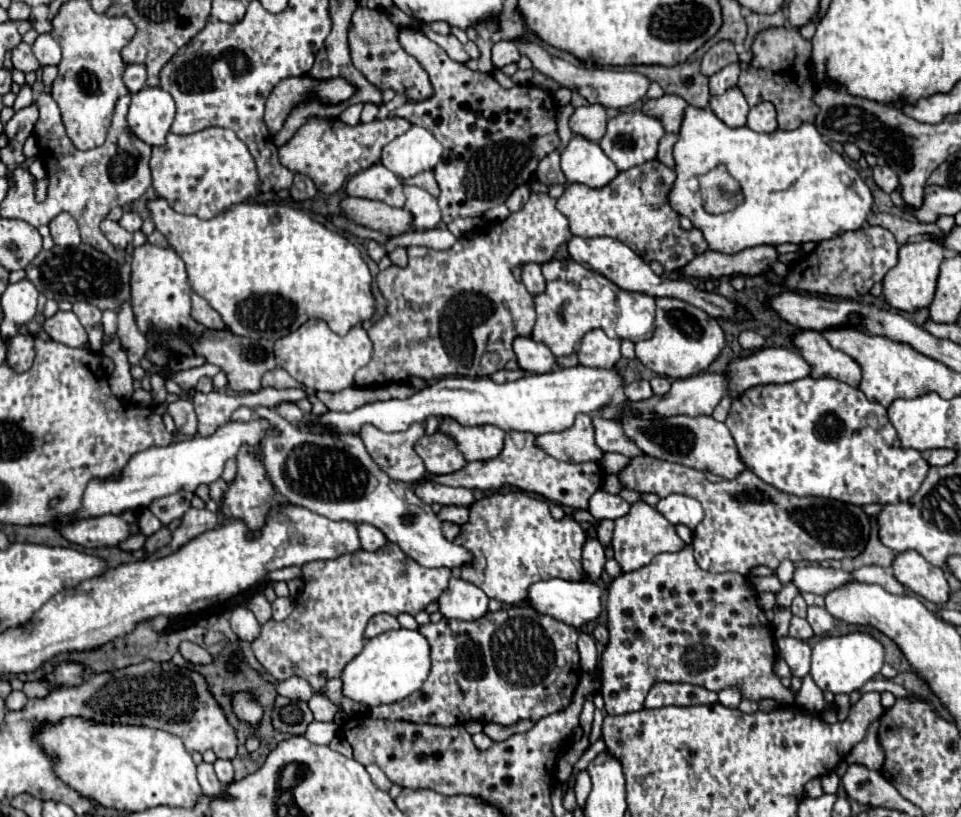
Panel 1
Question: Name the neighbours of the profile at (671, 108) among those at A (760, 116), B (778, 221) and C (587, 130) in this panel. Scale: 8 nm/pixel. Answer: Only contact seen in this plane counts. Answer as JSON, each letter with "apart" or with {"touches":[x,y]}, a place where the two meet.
{"A":"apart","B":{"touches":[682,119]},"C":"apart"}

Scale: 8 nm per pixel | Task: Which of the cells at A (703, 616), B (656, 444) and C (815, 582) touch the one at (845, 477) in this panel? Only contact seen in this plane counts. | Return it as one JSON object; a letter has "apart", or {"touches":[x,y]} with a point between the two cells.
{"A":"apart","B":{"touches":[736,444]},"C":"apart"}

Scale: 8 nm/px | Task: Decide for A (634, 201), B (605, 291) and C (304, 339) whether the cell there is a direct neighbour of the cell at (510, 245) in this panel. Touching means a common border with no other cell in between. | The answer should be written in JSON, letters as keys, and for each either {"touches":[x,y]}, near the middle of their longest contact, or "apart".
{"A":{"touches":[565,216]},"B":{"touches":[535,316]},"C":{"touches":[370,358]}}

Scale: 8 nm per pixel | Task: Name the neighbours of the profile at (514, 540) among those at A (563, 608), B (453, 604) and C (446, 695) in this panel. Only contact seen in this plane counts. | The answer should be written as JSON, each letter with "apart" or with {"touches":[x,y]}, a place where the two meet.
{"A":{"touches":[549,579]},"B":{"touches":[474,585]},"C":{"touches":[514,604]}}

